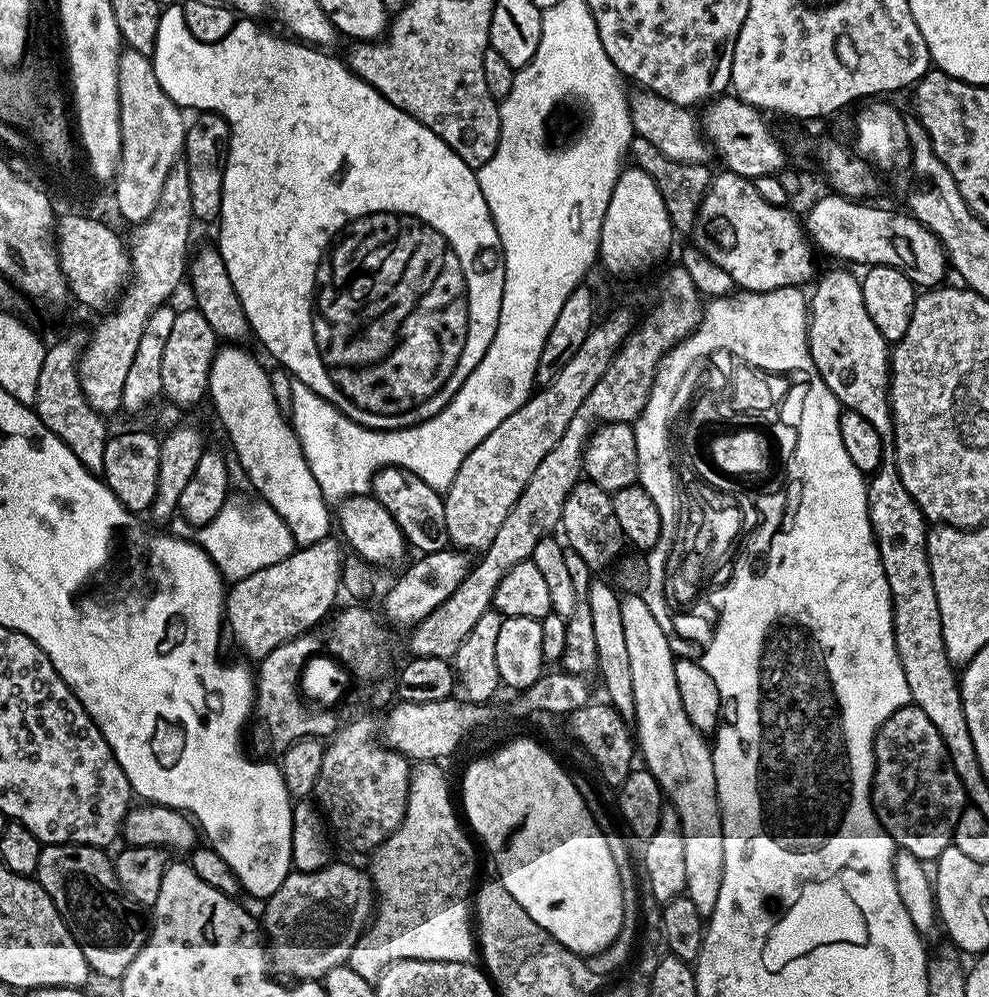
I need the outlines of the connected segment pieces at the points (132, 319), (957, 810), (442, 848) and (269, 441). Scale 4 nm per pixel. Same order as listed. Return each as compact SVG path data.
M177 162L166 178L166 186L162 186L162 198L158 198L154 214L131 229L132 244L130 240L128 248L130 279L115 309L117 312L97 326L80 357L78 371L82 394L99 416L111 418L116 411L121 411L122 386L126 386L126 373L134 362L142 330L146 330L150 314L165 307L169 303L168 296L174 295L176 287L185 281L186 265L190 260L188 235L192 232L192 224L188 168Z
M915 706L899 708L876 731L874 758L872 809L878 822L897 849L914 854L919 860L935 862L942 850L952 844L956 823L968 804L942 734L934 730L922 710Z
M420 762L412 768L406 814L394 834L390 834L390 838L383 840L371 853L370 879L376 903L374 915L360 933L346 961L367 980L375 981L386 966L399 960L441 960L467 964L473 959L474 924L470 919L470 897L474 892L472 875L476 872L476 856L472 853L469 833L458 815L457 805L456 808L452 805L452 792L440 767L436 762Z
M244 346L217 347L210 366L207 399L212 400L212 408L236 451L236 460L256 491L253 493L286 522L297 545L317 544L319 540L329 539L334 516L328 513L329 501L324 499L318 482L314 482L314 474L310 474L295 428L278 410L268 371Z

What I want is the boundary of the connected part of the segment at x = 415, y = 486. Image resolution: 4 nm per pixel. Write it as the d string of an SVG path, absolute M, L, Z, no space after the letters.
M382 468L377 472L376 477L372 479L370 492L379 504L386 506L386 510L392 515L394 522L402 530L405 541L411 547L413 544L418 550L417 553L437 552L449 547L450 541L446 530L444 497L437 489L426 486L426 482L422 482L422 478L418 478L414 473L408 472L404 468Z

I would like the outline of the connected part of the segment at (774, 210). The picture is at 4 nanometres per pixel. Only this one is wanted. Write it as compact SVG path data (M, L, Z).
M727 170L721 173L721 176L720 173L713 175L712 184L702 198L696 224L690 233L691 243L699 248L706 258L710 258L714 266L722 266L722 270L730 274L737 289L746 292L769 292L779 288L804 286L808 279L811 281L814 248L808 233L805 232L801 217L787 212L787 207L766 202L758 194L755 183L747 180L745 176Z

